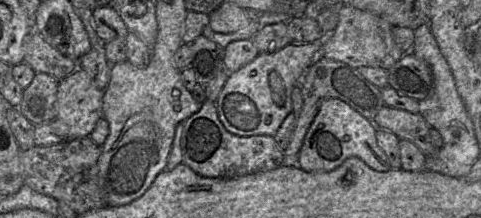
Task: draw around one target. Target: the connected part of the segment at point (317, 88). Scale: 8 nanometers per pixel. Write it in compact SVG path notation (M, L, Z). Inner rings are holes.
M319 57L318 60L310 66L301 81L301 90L303 107L297 116L296 126L290 143L284 151L284 164L295 164L304 137L325 100L331 98L340 99L372 122L379 110L385 106L381 89L365 79L357 68L352 68L346 63L326 57Z

